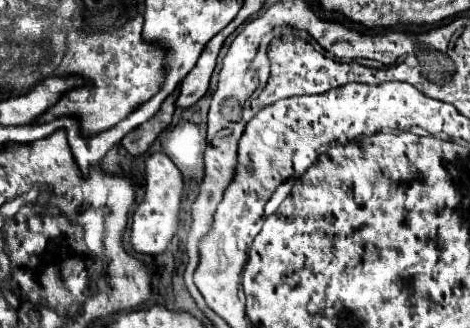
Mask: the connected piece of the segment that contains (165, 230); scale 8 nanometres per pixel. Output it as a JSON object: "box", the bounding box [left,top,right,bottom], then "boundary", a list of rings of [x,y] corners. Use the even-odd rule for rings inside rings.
{"box":[132,153,184,255],"boundary":[[[152,153],[146,159],[146,195],[142,205],[134,211],[132,223],[132,245],[138,253],[160,255],[166,251],[170,241],[174,239],[178,225],[180,225],[180,205],[184,195],[184,179],[174,161],[166,153]]]}

